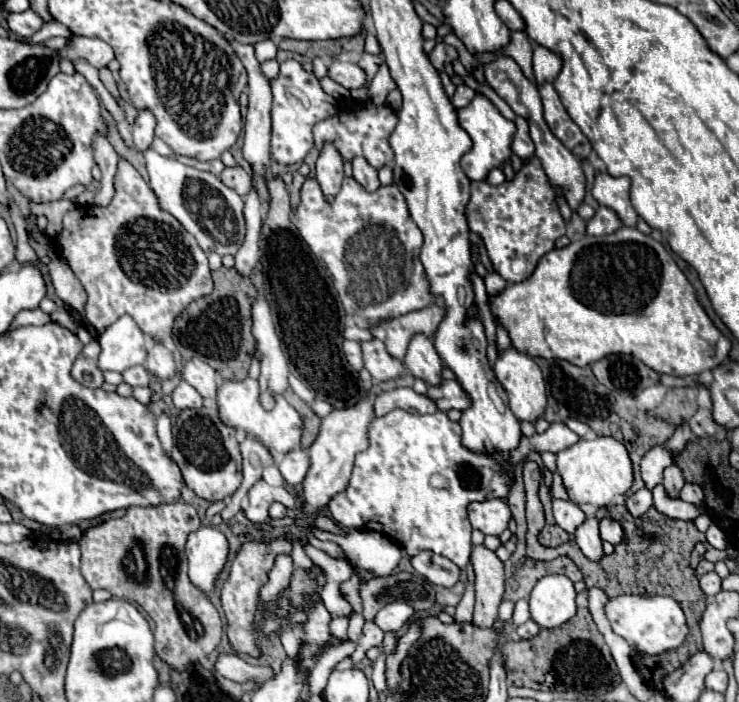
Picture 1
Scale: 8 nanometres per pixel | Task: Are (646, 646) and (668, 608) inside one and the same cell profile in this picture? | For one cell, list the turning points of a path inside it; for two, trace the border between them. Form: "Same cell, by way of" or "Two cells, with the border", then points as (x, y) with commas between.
Same cell, by way of (656, 630)

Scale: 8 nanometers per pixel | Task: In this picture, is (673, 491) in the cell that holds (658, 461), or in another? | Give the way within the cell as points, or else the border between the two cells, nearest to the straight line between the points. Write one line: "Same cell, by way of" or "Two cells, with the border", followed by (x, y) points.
Two cells, with the border (661, 484), (661, 482), (663, 481), (664, 471), (668, 467), (670, 467), (670, 465), (672, 465), (672, 463), (674, 462)

